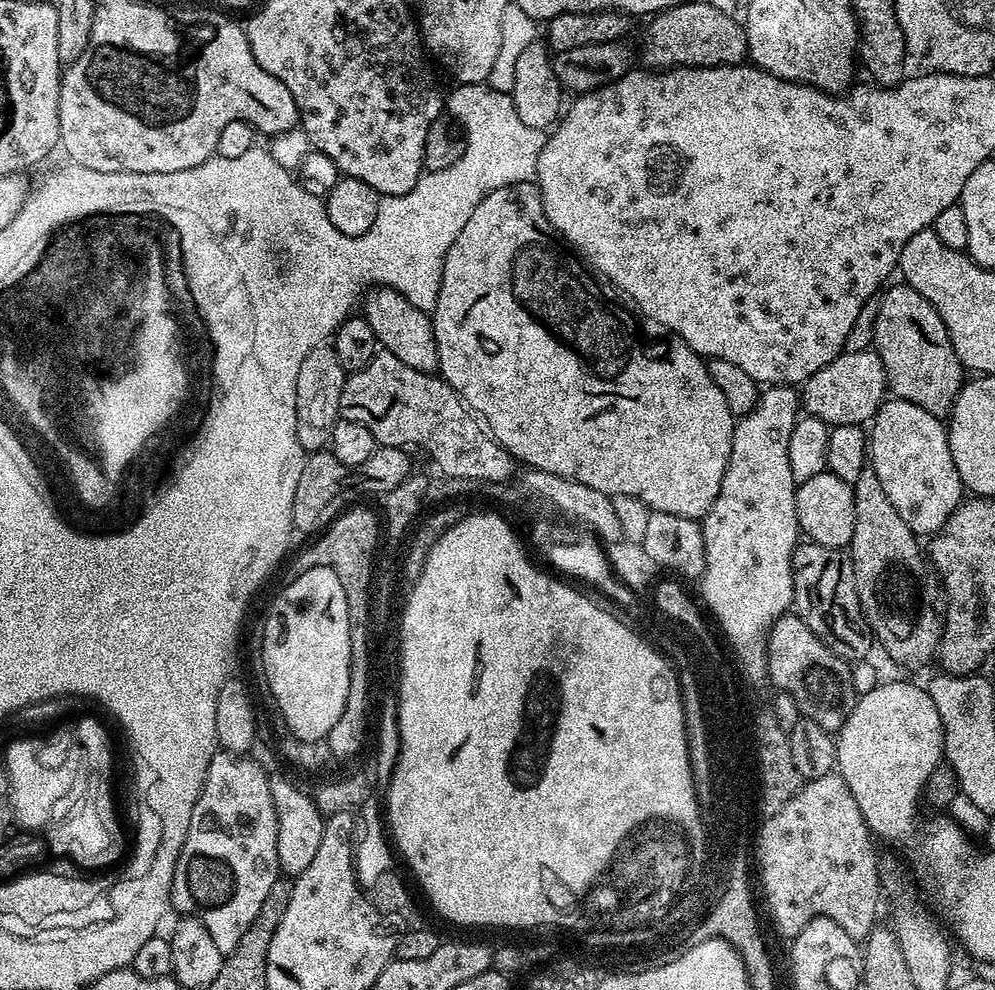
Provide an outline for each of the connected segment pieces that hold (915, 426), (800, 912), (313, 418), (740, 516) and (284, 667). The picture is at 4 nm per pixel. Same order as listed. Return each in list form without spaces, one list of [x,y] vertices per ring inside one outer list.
[[[888,398],[880,405],[875,420],[870,424],[870,465],[878,474],[894,510],[898,510],[906,526],[910,526],[910,530],[920,538],[928,538],[939,532],[953,510],[962,503],[966,492],[950,454],[945,421],[934,414],[926,414],[926,410],[922,410],[922,406],[914,406],[914,402]]]
[[[839,771],[805,779],[782,808],[763,823],[756,840],[756,860],[760,863],[760,884],[764,887],[764,900],[768,903],[773,926],[787,938],[795,938],[811,920],[825,916],[838,922],[850,938],[864,942],[878,924],[876,911],[882,897],[880,866],[872,845],[874,837],[862,818],[862,810],[858,810],[858,802],[854,802],[850,786],[846,786]]]
[[[327,343],[319,344],[302,358],[296,383],[296,433],[305,453],[321,451],[331,441],[336,421],[341,419],[340,403],[345,379],[346,373],[335,347]]]
[[[768,386],[759,393],[759,400],[754,409],[742,417],[739,417],[732,439],[732,449],[730,450],[730,462],[726,466],[726,474],[722,478],[722,486],[718,490],[718,498],[714,498],[714,506],[710,506],[708,513],[702,517],[702,531],[704,534],[704,571],[699,577],[700,588],[704,591],[704,600],[708,603],[708,608],[712,611],[714,619],[720,623],[719,631],[729,638],[730,643],[734,643],[740,649],[744,664],[748,665],[748,672],[752,677],[761,678],[768,674],[768,650],[766,647],[766,633],[776,620],[785,615],[793,607],[792,602],[792,555],[796,549],[802,533],[800,523],[796,517],[796,489],[798,487],[794,474],[790,474],[790,434],[794,434],[794,426],[802,412],[802,400],[797,389],[792,386]]]
[[[318,566],[306,570],[300,576],[291,577],[289,584],[277,594],[268,608],[268,617],[264,620],[264,637],[260,640],[260,664],[264,667],[264,680],[268,683],[268,692],[276,699],[275,711],[286,720],[286,726],[293,735],[300,740],[324,740],[334,730],[334,722],[342,718],[342,710],[346,706],[346,694],[350,690],[351,670],[351,636],[350,636],[350,614],[346,606],[346,590],[342,590],[342,582],[338,582],[338,574],[326,566]]]

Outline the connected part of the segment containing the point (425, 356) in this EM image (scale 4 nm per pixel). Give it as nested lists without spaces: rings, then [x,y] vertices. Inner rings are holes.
[[[376,286],[363,297],[362,314],[366,322],[370,322],[370,330],[374,330],[377,345],[383,351],[394,354],[398,362],[406,362],[406,366],[414,366],[414,370],[419,372],[437,371],[436,343],[429,313],[418,310],[405,296],[392,288]]]

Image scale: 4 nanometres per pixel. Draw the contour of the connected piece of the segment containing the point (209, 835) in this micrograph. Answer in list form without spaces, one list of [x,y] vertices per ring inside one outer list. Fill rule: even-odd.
[[[217,750],[210,757],[208,769],[206,770],[206,782],[202,786],[202,794],[198,798],[198,802],[194,802],[194,814],[190,814],[190,830],[186,834],[186,842],[182,846],[182,854],[178,854],[178,862],[174,872],[172,908],[175,911],[180,911],[180,914],[183,914],[185,917],[200,920],[202,926],[206,926],[206,930],[210,930],[214,942],[218,945],[218,950],[225,954],[229,954],[238,946],[238,942],[241,941],[247,927],[254,922],[255,915],[261,909],[262,902],[265,901],[270,886],[282,876],[280,863],[278,862],[278,814],[274,810],[274,798],[270,798],[269,773],[267,771],[264,772],[263,766],[255,764],[251,760],[252,758],[248,754],[237,754],[223,750]]]

